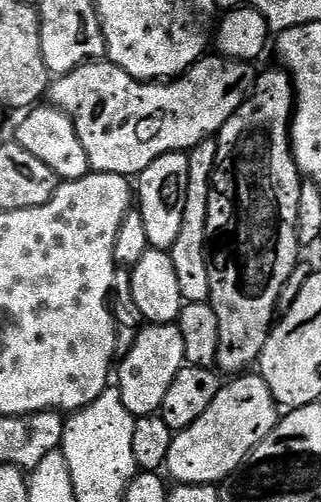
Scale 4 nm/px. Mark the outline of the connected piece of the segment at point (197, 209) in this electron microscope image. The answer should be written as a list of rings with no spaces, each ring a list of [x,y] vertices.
[[[210,139],[188,150],[191,179],[187,179],[187,207],[183,207],[183,227],[173,248],[168,250],[171,263],[175,263],[175,276],[179,279],[179,295],[185,303],[203,303],[211,295],[209,254],[207,246],[207,207],[209,206],[209,180],[217,158],[217,142]]]

